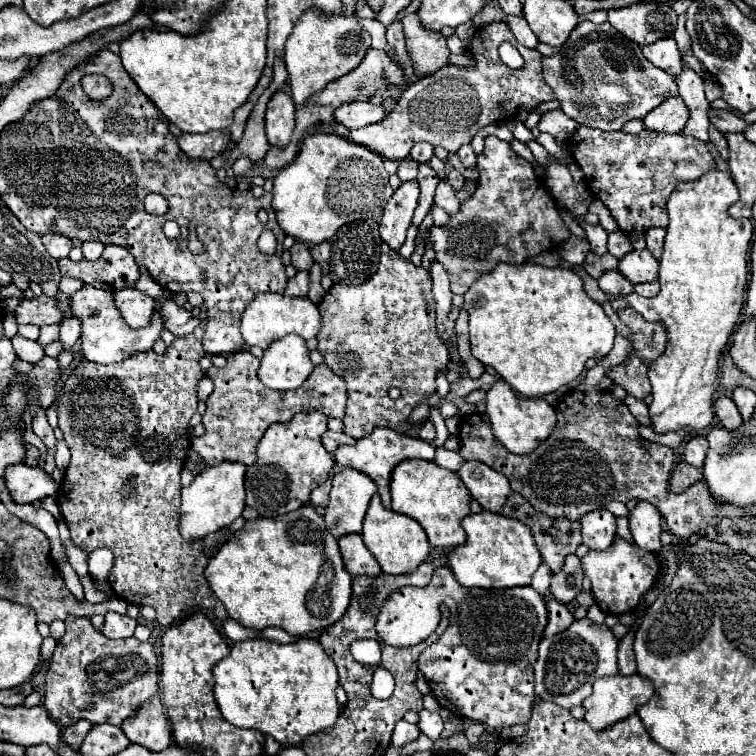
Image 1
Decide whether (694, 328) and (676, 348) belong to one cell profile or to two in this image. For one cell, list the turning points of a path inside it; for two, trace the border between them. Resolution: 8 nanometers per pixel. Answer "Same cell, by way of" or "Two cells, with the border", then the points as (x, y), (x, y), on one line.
Same cell, by way of (684, 339)

